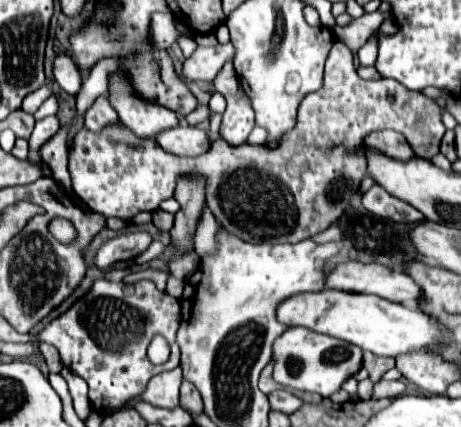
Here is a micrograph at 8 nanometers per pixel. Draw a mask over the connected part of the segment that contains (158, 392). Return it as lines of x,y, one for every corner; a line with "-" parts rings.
174,368
170,372
162,372
154,378
150,378
146,390
126,402
120,410
130,410
136,406
136,402
148,402
158,408
176,408
178,406
178,388
182,382
182,368

